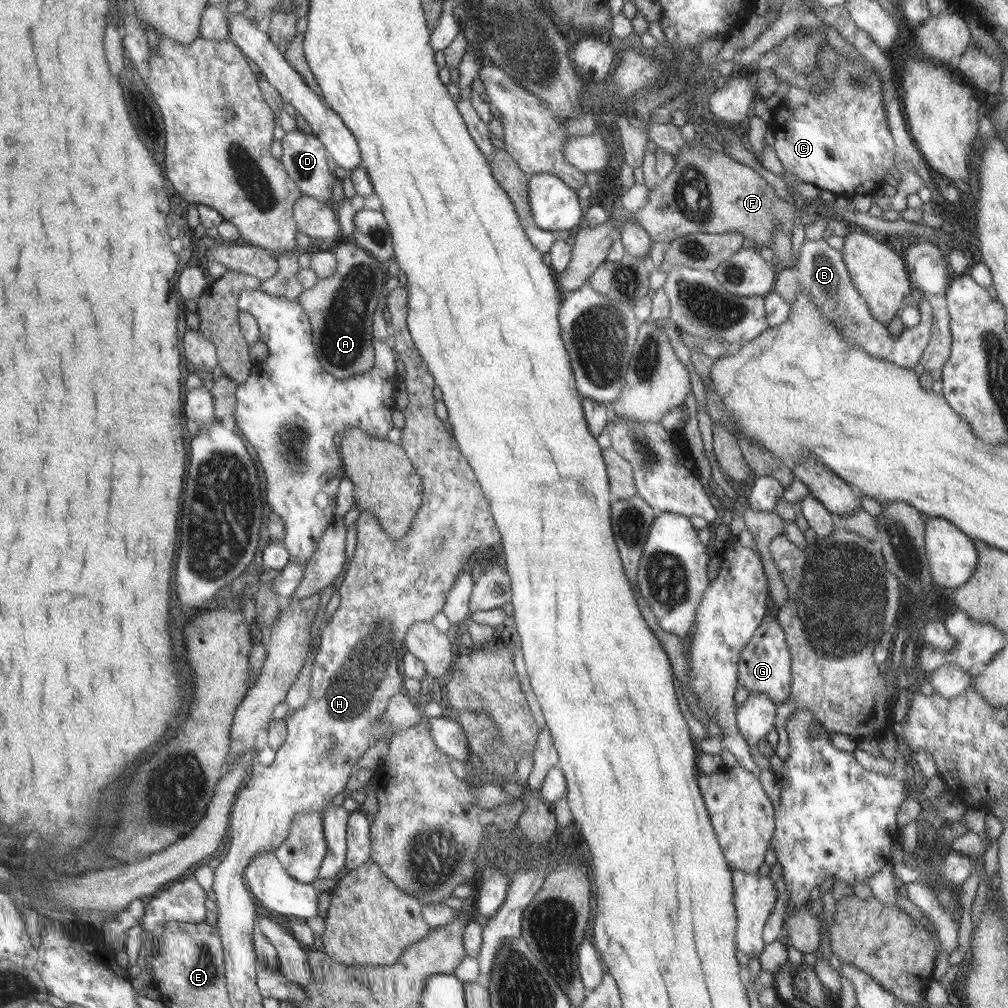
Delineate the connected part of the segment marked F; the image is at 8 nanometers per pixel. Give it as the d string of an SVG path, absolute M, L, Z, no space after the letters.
M691 146L683 150L674 160L676 165L672 172L665 179L659 179L656 188L649 192L648 203L633 214L634 222L638 222L642 230L650 234L652 241L669 244L675 238L692 232L706 234L738 232L743 234L746 240L752 240L759 250L771 246L778 222L782 229L792 230L799 205L780 198L772 184L758 175L754 169L732 159L726 153L709 149L707 146Z

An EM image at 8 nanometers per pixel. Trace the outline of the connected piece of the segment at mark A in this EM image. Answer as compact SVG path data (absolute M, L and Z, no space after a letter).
M344 240L332 249L338 260L338 270L330 278L317 279L317 283L310 289L303 289L298 297L298 302L306 311L311 322L313 343L318 360L323 368L332 376L340 380L351 376L370 372L375 366L375 340L372 332L375 308L378 300L384 294L384 286L387 286L387 266L382 263L365 248L360 248L351 240Z

